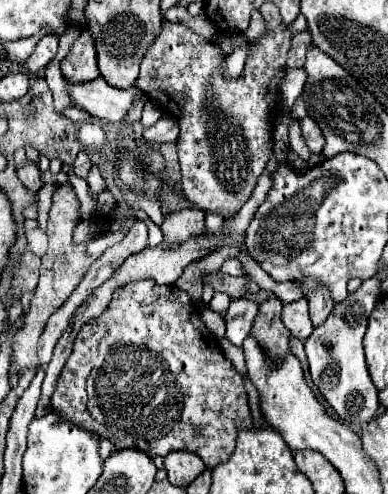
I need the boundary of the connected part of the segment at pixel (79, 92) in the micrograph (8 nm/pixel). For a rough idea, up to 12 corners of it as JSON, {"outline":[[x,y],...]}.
{"outline":[[101,76],[69,82],[77,108],[105,122],[123,120],[137,92]]}

